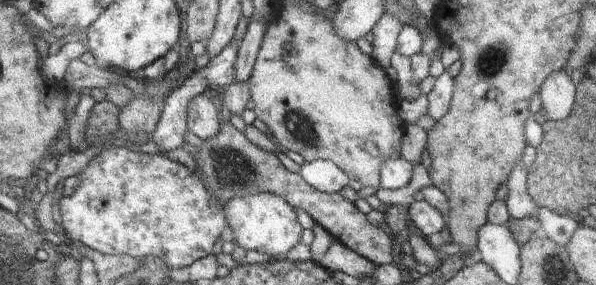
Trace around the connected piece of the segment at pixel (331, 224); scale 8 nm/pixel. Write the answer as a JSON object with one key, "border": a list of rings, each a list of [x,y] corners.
{"border":[[[223,121],[220,132],[212,138],[203,139],[199,150],[197,166],[204,174],[204,180],[223,205],[235,198],[249,195],[273,194],[287,200],[297,211],[309,212],[318,225],[322,225],[339,243],[356,254],[373,262],[376,266],[394,261],[392,244],[386,230],[374,225],[356,205],[340,193],[325,193],[314,188],[301,173],[292,173],[276,153],[263,150],[238,130],[231,121]]]}

